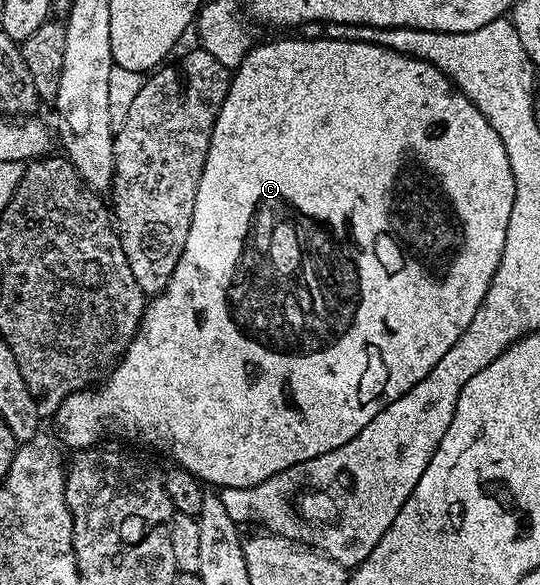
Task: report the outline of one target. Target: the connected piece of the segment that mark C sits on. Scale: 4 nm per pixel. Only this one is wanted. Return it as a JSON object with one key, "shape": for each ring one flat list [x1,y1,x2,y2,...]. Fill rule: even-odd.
{"shape":[[300,35,289,37,286,41,269,41,266,45,254,44,245,58,236,69,232,70,229,90,221,104,219,115,213,124,213,134,209,144,209,154,205,160,205,170,199,183,199,191,195,195,195,211,191,219,191,227,187,231,187,243,183,247,183,255,179,255,179,263,167,283,167,287,160,295,154,296,151,303,145,306,145,316,141,326,137,328,137,336,129,344,129,349,124,357,117,362,116,369,105,378,100,387,90,388,88,391,72,393,63,399,59,411,55,414,57,421,57,433,61,436,62,446,70,445,70,450,88,449,96,446,101,437,101,432,106,429,117,437,126,437,137,445,146,445,157,453,166,453,174,466,191,471,201,482,209,487,221,489,236,489,247,487,252,489,259,483,263,483,276,473,282,473,285,469,291,469,294,465,301,465,304,461,315,459,327,451,335,451,343,447,383,407,395,403,407,391,417,389,420,381,425,376,428,378,433,373,435,363,455,347,459,335,467,331,471,319,475,319,475,311,481,308,483,299,489,290,491,279,499,267,499,259,503,255,503,243,507,237,507,223,511,219,511,203,514,199,514,179,511,175,510,163,499,135,491,123,476,109,476,107,460,92,454,88,453,82,440,72,431,62,420,61,417,57,407,57,403,53,397,53,382,45,371,43,355,43,340,41,325,36,319,39,305,39]]}

